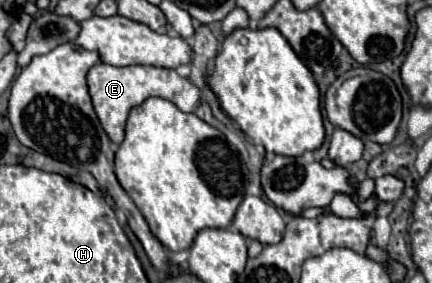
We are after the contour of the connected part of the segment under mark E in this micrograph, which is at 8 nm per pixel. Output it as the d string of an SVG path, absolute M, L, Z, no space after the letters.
M96 63L86 75L90 99L94 111L100 119L102 129L106 131L112 143L122 143L124 139L124 125L126 117L132 107L140 105L148 97L162 97L170 99L180 111L194 111L200 99L200 91L184 77L180 77L174 69L152 67L152 65L130 65L130 67L114 67L106 63Z

